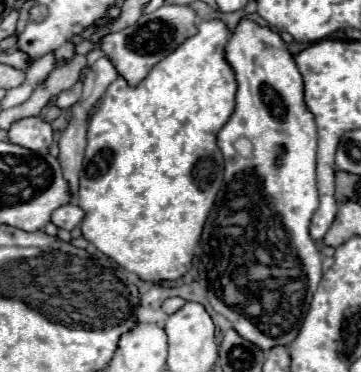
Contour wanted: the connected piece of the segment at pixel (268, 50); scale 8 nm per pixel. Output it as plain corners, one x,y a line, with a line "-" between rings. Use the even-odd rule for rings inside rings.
241,20
237,30
233,32
227,48
227,60
229,64
233,66
235,70
235,76
237,76
237,84
239,84
239,90
237,90
237,106
235,106
235,112
233,116
229,118
229,122
219,130
217,134
217,144
223,152
223,158
225,158
225,176
223,176
223,184
221,184
221,190
215,198
215,206
205,222
205,228
203,228
203,236
201,236
201,256
199,256
199,276
207,282
207,298
213,306
213,310
221,316
225,316
233,328
241,334
241,338
253,342
255,346
259,346
261,350
271,350
275,346
289,346
297,334
299,334
299,328
303,324
303,318
309,310
309,302
319,286
319,280
323,276
323,270
321,270
321,252
317,248
317,244
311,240
309,236
309,222
319,206
319,198
317,198
317,128
315,128
315,120
313,120
313,114
309,112
309,108
305,106
305,98
303,98
303,76
293,60
293,56
289,54
287,50
287,44
283,42
283,38
271,30
271,28
263,28
251,20
-
239,138
247,138
251,144
253,144
253,150
251,150
251,158
241,158
235,150
235,140

